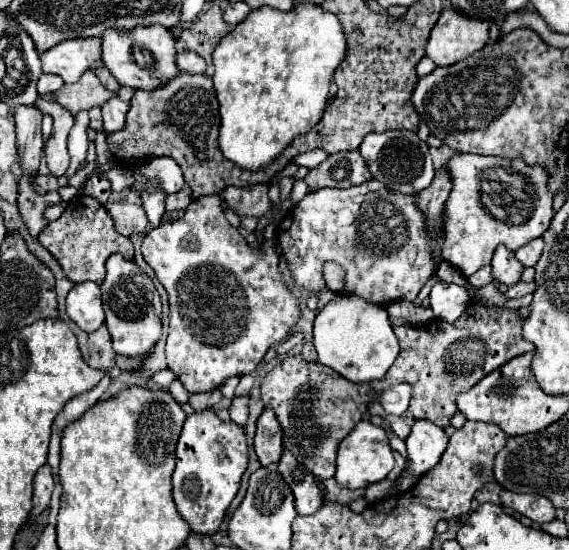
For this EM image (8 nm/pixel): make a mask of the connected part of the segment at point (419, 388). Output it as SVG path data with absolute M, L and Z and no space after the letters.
M470 303L470 307L462 313L456 323L434 319L422 327L412 325L394 325L394 333L400 341L400 355L388 373L372 381L370 387L374 391L382 391L386 387L408 381L412 385L412 399L406 415L394 417L388 415L380 403L370 403L370 415L378 415L390 421L392 431L406 439L410 427L418 419L426 419L436 423L438 427L450 427L450 419L456 409L456 395L468 391L476 385L484 375L494 371L496 367L508 363L510 359L534 351L534 345L522 337L522 317L514 309L504 307L482 307Z

